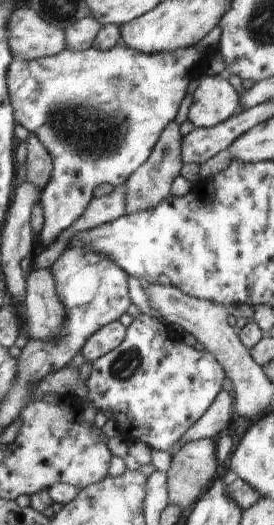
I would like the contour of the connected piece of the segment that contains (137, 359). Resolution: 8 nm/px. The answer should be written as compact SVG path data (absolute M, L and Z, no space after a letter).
M139 313L126 327L122 342L110 352L92 362L92 370L85 384L87 393L79 398L82 406L90 404L98 410L112 412L119 435L128 442L146 442L151 449L174 452L173 446L181 436L206 412L222 391L222 380L226 378L222 365L211 352L196 350L176 336L170 325L159 318Z

